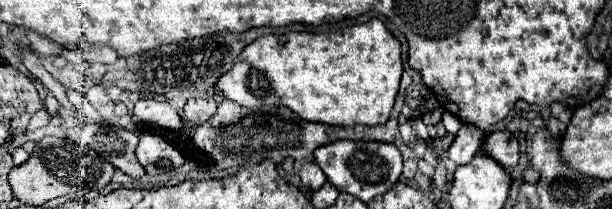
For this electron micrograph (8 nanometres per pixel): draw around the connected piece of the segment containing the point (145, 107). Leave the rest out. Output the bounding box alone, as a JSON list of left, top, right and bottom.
[133,100,183,130]

